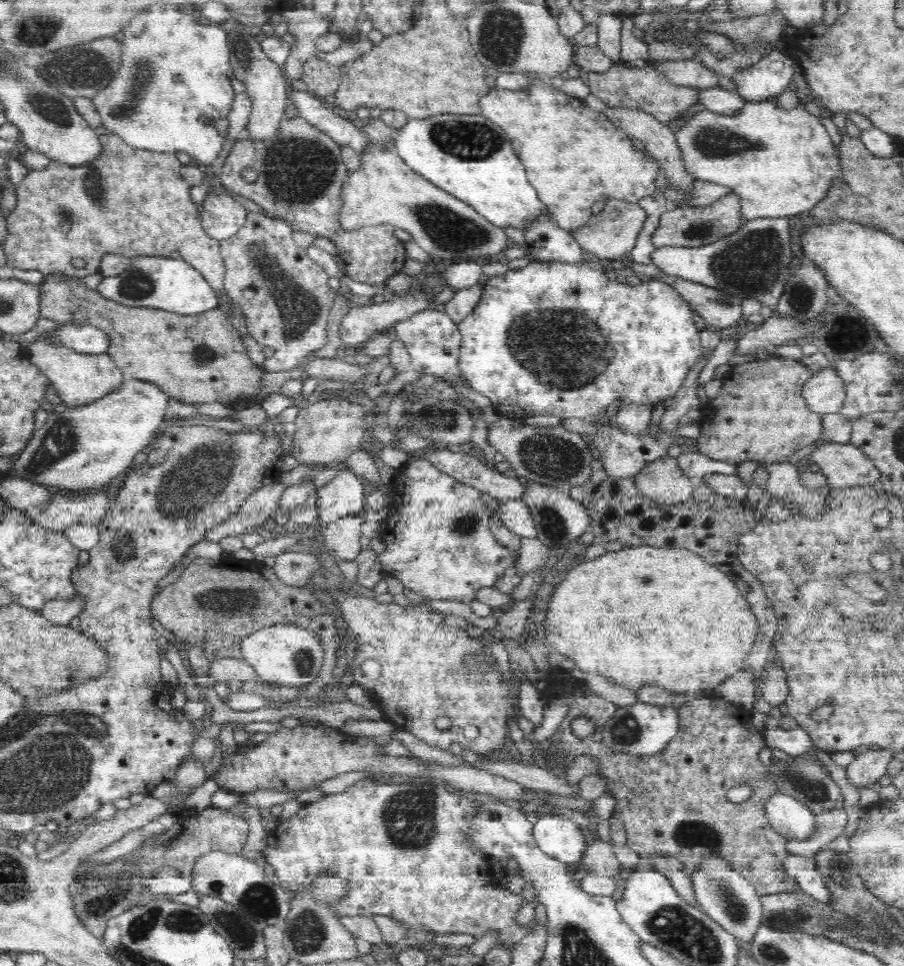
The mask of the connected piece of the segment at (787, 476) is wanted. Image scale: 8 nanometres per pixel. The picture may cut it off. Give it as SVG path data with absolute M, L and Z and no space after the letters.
M788 461L766 464L769 481L768 494L772 498L786 502L786 506L794 514L802 514L808 518L820 518L826 509L826 498L829 497L831 486L808 489L798 478L797 467Z

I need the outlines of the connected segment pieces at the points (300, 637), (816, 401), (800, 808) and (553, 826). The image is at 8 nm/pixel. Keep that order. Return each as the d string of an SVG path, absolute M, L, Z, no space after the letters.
M275 625L246 636L239 644L243 660L268 683L286 687L309 686L320 672L324 657L318 635L295 625Z
M826 367L813 374L805 382L801 392L807 407L818 413L834 414L838 413L844 404L845 386L843 380L830 367Z
M776 791L769 798L765 812L775 833L788 841L810 839L816 831L815 814L784 792Z
M560 813L537 814L533 823L533 836L542 852L570 864L581 860L586 850L586 838L582 828Z

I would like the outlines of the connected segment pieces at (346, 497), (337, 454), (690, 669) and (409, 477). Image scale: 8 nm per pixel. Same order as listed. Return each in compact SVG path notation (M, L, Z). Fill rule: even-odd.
M342 466L332 482L316 490L318 520L328 524L348 515L361 514L366 486L364 478Z
M318 397L303 405L295 419L293 456L304 464L344 464L360 448L364 438L366 409L358 403L337 397Z
M638 546L636 549L624 547L619 552L608 552L598 556L595 560L580 563L566 574L565 580L558 585L548 604L546 622L544 622L546 642L552 644L556 652L574 660L574 664L582 672L604 676L610 682L630 688L630 690L639 690L641 687L660 687L660 689L674 693L692 694L709 689L715 690L723 679L731 677L744 668L744 662L755 644L759 629L758 619L755 618L746 599L734 587L734 583L726 575L720 573L716 567L706 566L706 564L702 558L690 554L685 549L658 549L653 546Z
M417 459L406 464L400 472L402 492L398 494L398 504L392 503L392 516L381 523L379 535L385 542L386 551L378 555L384 575L398 578L405 588L409 588L428 600L456 600L469 604L477 593L486 587L495 587L506 570L515 565L516 553L501 546L490 530L490 516L499 512L501 502L476 487L461 483L438 470L428 459Z

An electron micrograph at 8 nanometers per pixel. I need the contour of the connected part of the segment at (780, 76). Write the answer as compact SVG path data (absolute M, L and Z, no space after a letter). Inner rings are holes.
M775 51L730 79L738 85L734 92L746 103L774 100L777 94L794 90L795 63L783 51Z

